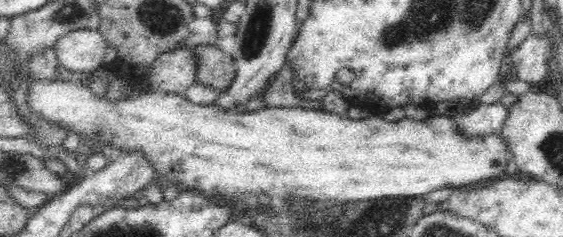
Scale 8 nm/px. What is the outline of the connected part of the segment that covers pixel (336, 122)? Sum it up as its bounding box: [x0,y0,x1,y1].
[29,81,515,206]

